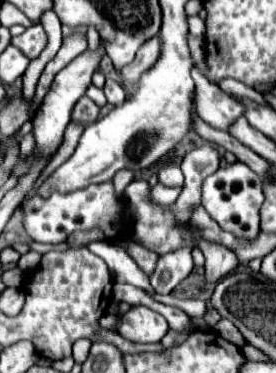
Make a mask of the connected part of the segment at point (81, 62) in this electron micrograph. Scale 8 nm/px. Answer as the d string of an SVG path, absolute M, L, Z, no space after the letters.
M99 40L99 48L97 50L85 50L83 54L79 54L77 58L73 58L53 80L43 104L39 106L33 124L35 124L35 140L37 140L37 148L35 150L43 150L43 152L55 152L63 140L63 132L71 120L71 110L77 104L77 100L85 94L85 88L91 84L91 76L93 72L99 68L99 62L105 54L105 40Z

